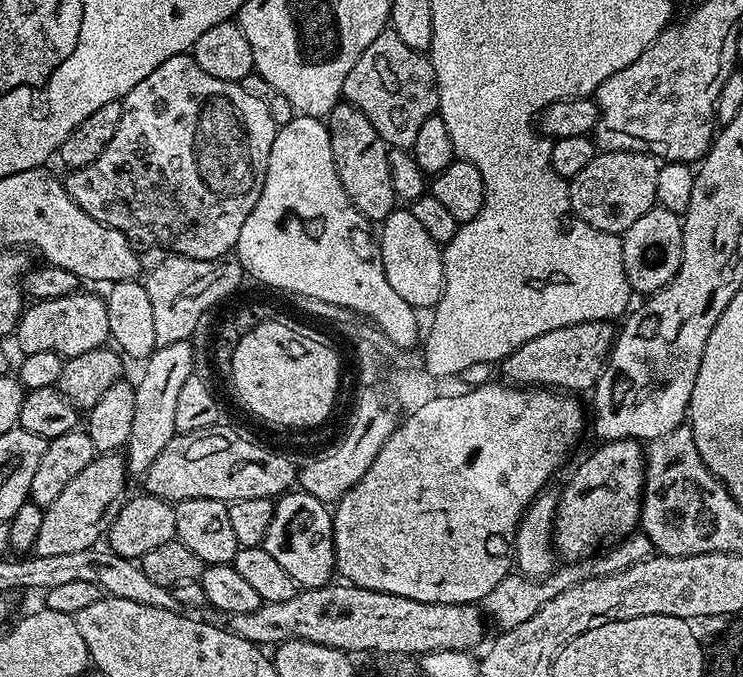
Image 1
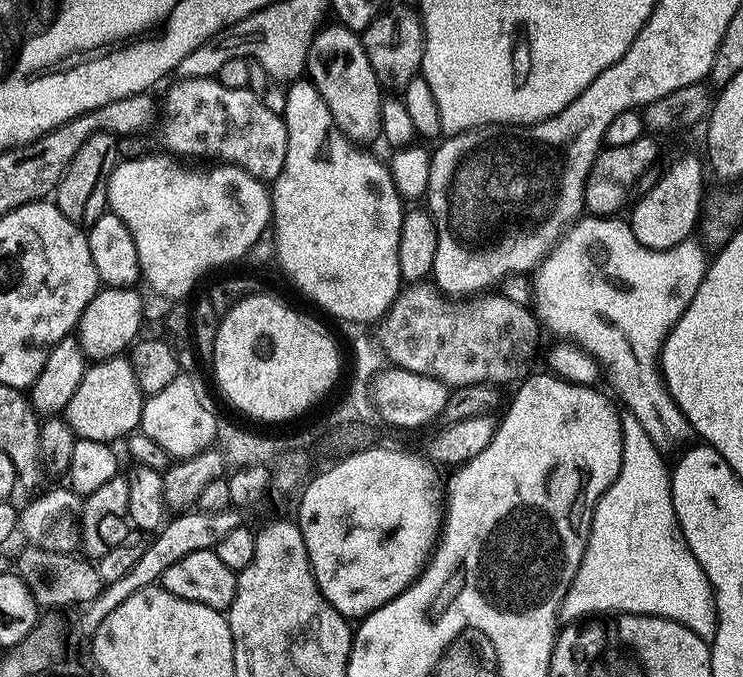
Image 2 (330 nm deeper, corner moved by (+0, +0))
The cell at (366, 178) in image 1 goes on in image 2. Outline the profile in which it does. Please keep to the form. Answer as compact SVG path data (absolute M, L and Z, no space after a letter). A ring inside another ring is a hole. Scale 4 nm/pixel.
M325 27L317 33L310 49L307 71L344 137L357 146L368 146L364 144L381 139L385 97L374 74L374 66L370 66L370 58L366 58L363 39L350 28L335 27Z

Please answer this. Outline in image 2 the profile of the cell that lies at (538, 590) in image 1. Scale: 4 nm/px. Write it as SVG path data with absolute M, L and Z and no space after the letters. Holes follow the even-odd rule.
M631 414L621 415L620 441L622 454L618 478L614 478L592 511L592 533L588 535L578 574L574 574L574 582L560 603L559 619L571 622L597 614L621 612L632 612L635 616L661 616L686 626L686 630L694 630L698 638L710 642L716 637L717 597L698 558L694 558L690 546L684 541L684 532L672 501L670 468L664 465L665 453L650 442L650 434L642 430L642 422Z

